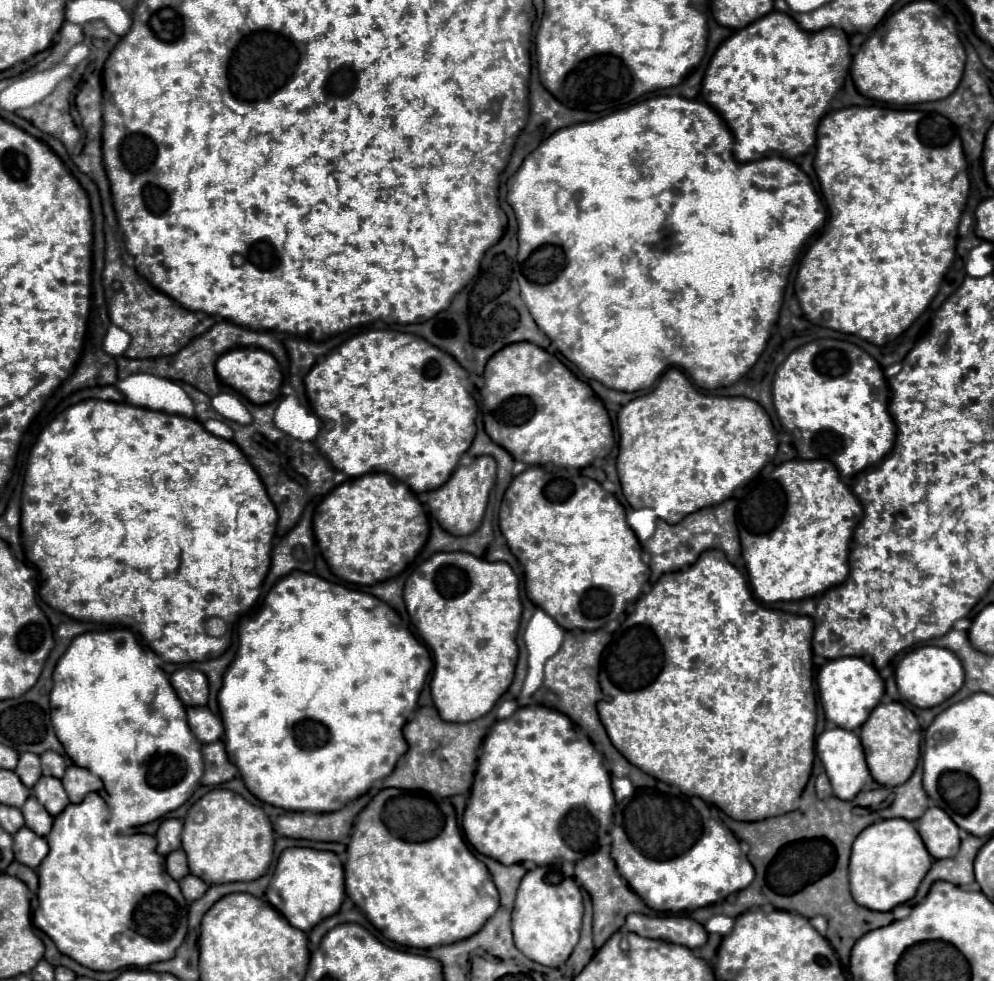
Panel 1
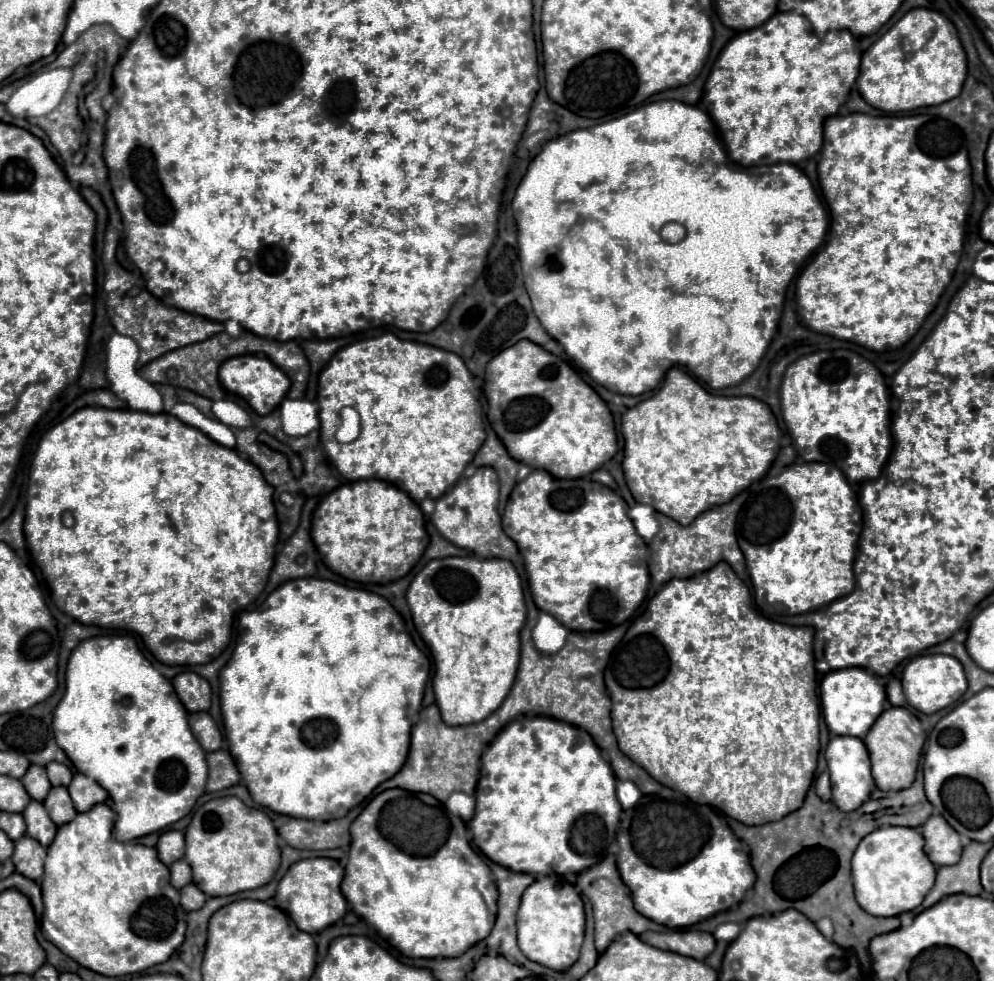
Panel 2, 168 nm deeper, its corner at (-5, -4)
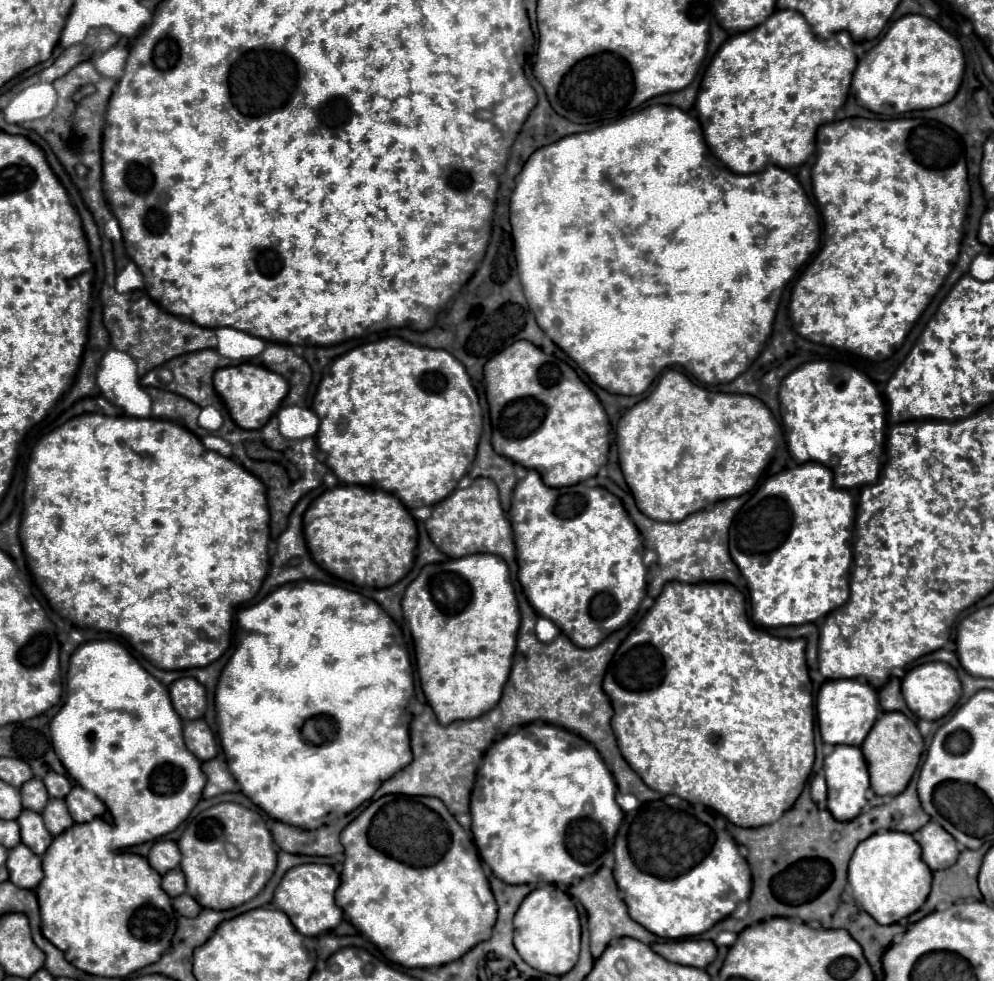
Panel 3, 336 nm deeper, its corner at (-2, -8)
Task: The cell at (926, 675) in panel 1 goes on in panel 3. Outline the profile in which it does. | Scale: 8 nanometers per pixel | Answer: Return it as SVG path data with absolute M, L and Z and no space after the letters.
M932 661L932 663L922 663L906 671L906 677L902 679L902 695L906 699L908 709L926 721L934 721L944 717L948 711L954 709L962 695L962 685L956 675L956 669L952 665L942 663L942 661Z

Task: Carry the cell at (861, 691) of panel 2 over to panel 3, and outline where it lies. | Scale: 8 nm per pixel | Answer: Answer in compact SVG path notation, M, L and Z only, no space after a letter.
M858 679L826 681L816 697L816 717L824 743L862 745L864 737L868 735L878 717L878 693L874 687L860 683Z

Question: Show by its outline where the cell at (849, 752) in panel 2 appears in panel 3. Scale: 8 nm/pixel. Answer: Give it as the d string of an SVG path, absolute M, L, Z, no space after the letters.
M836 745L834 751L824 759L824 775L826 779L828 798L827 809L838 821L850 821L862 813L866 807L867 796L870 792L868 769L860 747L852 745Z

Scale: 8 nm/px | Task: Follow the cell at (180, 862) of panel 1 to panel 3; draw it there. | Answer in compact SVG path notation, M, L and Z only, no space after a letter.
M180 867L168 871L164 877L162 877L162 885L164 885L164 891L174 899L178 897L180 893L186 891L186 879L184 879L184 873Z

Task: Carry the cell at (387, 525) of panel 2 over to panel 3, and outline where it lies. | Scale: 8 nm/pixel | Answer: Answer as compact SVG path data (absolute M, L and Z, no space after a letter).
M338 485L324 491L304 513L304 537L314 561L328 573L362 587L390 587L414 565L416 521L388 491L368 485Z

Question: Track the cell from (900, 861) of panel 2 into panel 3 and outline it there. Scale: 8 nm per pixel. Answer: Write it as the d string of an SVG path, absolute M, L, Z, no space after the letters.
M884 831L874 833L856 847L848 865L846 891L851 894L854 903L868 915L872 915L880 925L892 925L898 923L902 917L912 915L924 905L930 893L930 883L932 871L928 869L928 865L924 865L924 861L920 861L920 845L914 841L914 837L910 833Z

